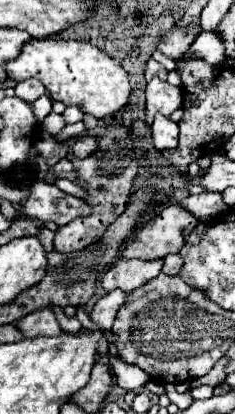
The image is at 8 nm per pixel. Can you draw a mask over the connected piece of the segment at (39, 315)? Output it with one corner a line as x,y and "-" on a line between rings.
51,308
35,310
27,314
25,318
17,322
17,328
23,334
23,338
35,338
35,334
37,336
57,336
61,332

